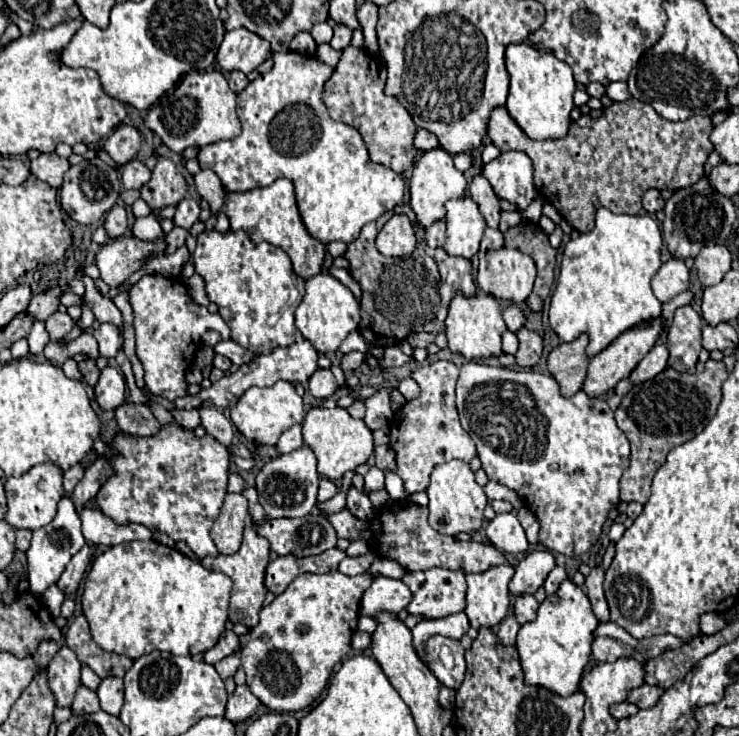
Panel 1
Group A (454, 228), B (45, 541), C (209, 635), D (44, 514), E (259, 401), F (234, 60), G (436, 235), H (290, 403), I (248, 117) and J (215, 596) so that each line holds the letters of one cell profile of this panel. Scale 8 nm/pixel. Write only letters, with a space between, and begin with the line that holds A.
A
B
C J
D
E H
F
G
I

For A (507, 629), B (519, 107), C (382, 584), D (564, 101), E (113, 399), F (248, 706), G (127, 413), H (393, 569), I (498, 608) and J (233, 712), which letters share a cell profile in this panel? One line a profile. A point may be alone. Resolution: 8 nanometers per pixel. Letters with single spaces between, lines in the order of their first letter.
A
B D
C
E
F J
G
H
I

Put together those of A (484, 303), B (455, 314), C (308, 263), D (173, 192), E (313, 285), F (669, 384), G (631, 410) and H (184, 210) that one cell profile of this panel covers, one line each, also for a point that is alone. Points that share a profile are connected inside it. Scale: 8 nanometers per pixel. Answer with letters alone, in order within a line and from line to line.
A B
C
D
E
F G
H

